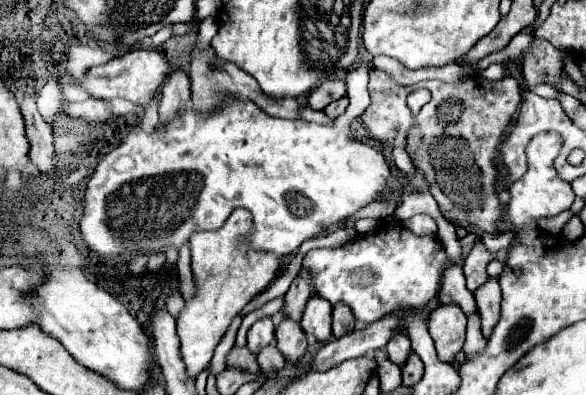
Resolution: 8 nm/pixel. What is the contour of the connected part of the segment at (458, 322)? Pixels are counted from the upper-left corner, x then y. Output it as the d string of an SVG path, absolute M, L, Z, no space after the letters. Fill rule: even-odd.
M439 305L435 311L431 311L427 325L429 325L429 335L435 341L435 349L437 349L439 359L443 363L453 363L455 355L463 349L463 343L465 343L465 327L467 327L465 313L457 305Z

